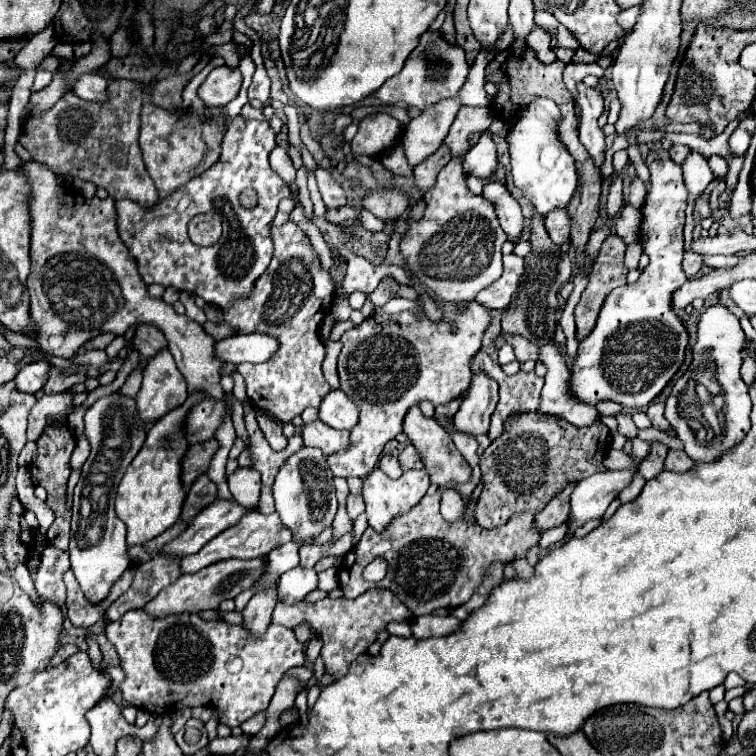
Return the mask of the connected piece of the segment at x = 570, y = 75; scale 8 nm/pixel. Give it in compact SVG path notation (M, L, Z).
M596 62L590 64L566 64L566 68L564 68L564 84L574 94L574 98L576 98L576 84L582 82L583 78L587 75L595 75L601 78L604 75L604 69Z

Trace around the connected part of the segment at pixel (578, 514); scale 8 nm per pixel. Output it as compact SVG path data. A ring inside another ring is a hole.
M638 468L596 472L584 478L580 484L576 484L572 498L570 498L572 512L570 512L570 532L568 534L572 534L576 528L586 524L588 520L604 516L610 502L630 484L636 470Z

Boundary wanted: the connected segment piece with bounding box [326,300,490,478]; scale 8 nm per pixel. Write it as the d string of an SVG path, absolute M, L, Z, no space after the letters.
M468 302L466 312L458 310L458 304L440 306L444 312L444 322L432 324L426 316L418 320L412 312L398 312L398 314L382 314L372 316L362 322L362 326L346 330L342 334L342 352L338 358L338 376L340 388L348 394L360 408L360 422L350 430L350 446L336 454L326 456L326 462L334 476L368 476L382 454L382 448L388 440L396 438L402 432L402 420L410 406L418 404L420 400L428 400L434 406L446 404L448 400L460 396L470 384L470 358L480 350L482 334L490 324L490 310L480 306L478 302Z

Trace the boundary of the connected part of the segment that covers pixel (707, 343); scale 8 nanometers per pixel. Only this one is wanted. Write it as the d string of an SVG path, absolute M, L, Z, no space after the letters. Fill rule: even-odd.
M710 306L708 310L704 310L702 318L700 318L700 324L698 324L698 340L696 340L696 346L694 346L694 360L692 360L692 366L690 370L674 384L672 388L672 394L668 396L666 400L666 410L664 410L664 418L672 424L676 436L684 442L684 452L694 460L694 462L714 462L716 458L720 458L726 450L730 450L734 444L740 444L740 440L744 438L744 434L750 430L750 408L752 408L752 402L750 402L750 394L748 394L748 386L744 384L742 376L740 376L740 366L744 362L742 358L742 348L746 346L746 336L740 328L740 320L738 316L734 316L728 308L724 306ZM712 368L714 370L714 378L718 380L718 384L722 386L722 394L724 394L724 418L726 418L726 432L722 436L720 442L716 442L714 446L706 446L706 444L700 444L694 436L694 432L690 430L690 426L686 424L686 420L680 416L678 412L678 394L684 392L684 388L688 386L688 380L694 378L694 374L698 370L708 370Z

